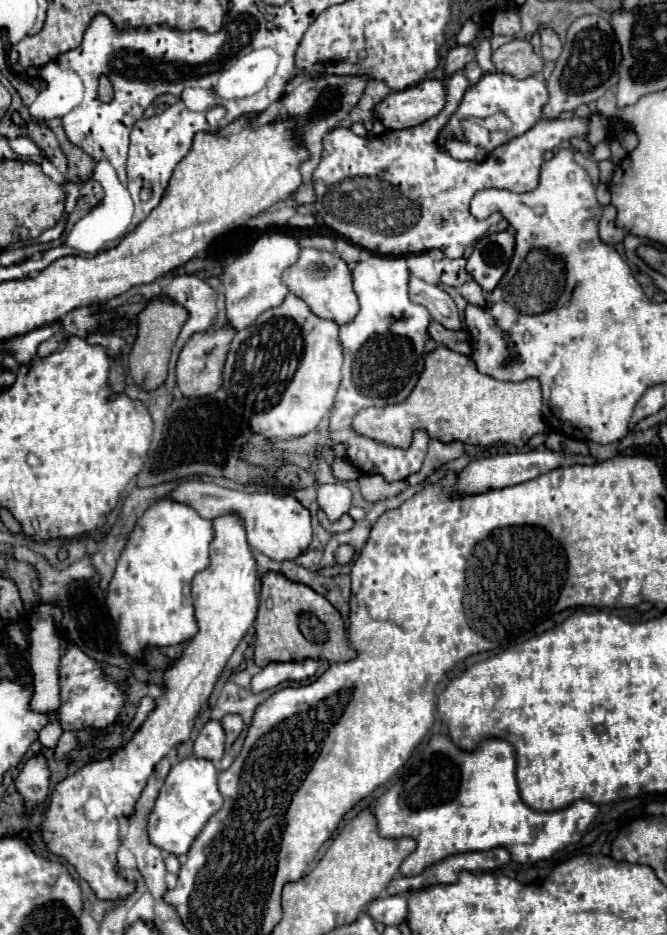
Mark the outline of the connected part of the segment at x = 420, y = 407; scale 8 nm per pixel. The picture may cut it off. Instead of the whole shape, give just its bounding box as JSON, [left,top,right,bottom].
[352,345,546,449]

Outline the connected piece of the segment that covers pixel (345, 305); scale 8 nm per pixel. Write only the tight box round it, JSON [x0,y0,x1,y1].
[282,249,358,325]

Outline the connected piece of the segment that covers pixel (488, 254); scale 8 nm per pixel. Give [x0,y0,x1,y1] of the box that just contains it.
[466,229,516,293]

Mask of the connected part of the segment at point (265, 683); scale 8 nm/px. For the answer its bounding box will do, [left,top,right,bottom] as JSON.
[252,659,320,693]

